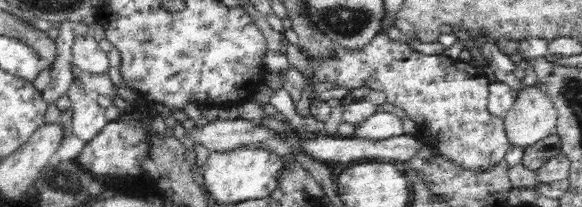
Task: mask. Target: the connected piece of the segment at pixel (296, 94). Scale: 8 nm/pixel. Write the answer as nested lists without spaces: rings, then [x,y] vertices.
[[[387,31],[378,32],[369,43],[359,48],[347,48],[333,42],[329,55],[307,56],[311,77],[297,67],[287,67],[281,73],[283,88],[296,106],[307,87],[331,83],[335,88],[369,88],[383,92],[386,101],[403,109],[406,117],[418,127],[417,136],[429,133],[437,140],[438,156],[459,169],[489,171],[497,167],[510,147],[504,128],[504,118],[489,112],[489,79],[484,71],[471,65],[466,56],[451,59],[447,55],[425,55],[415,51],[408,41],[393,41]]]

